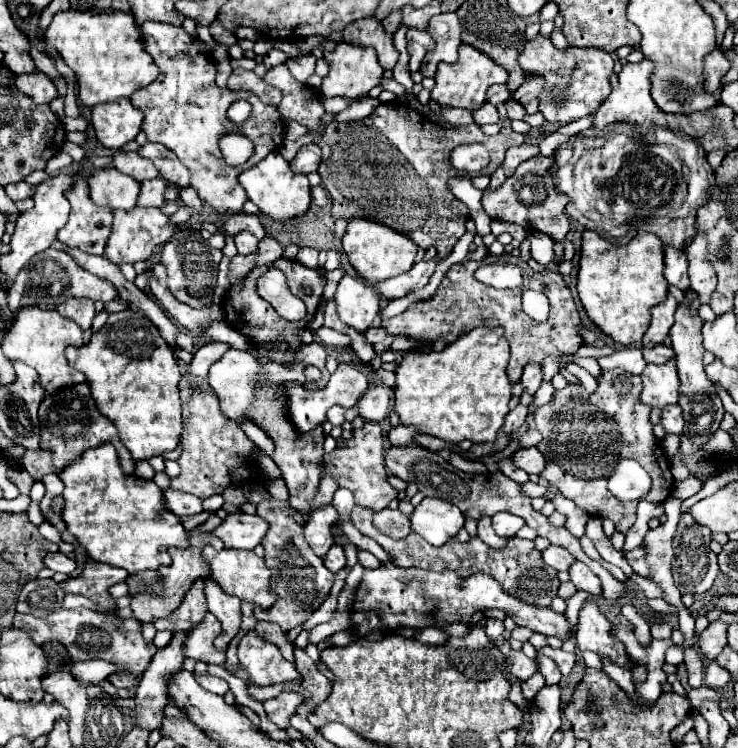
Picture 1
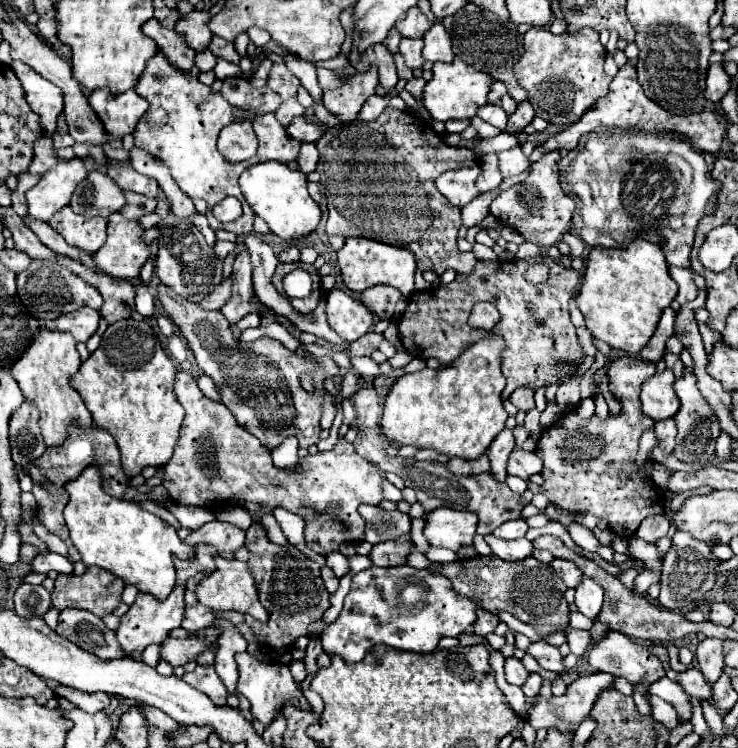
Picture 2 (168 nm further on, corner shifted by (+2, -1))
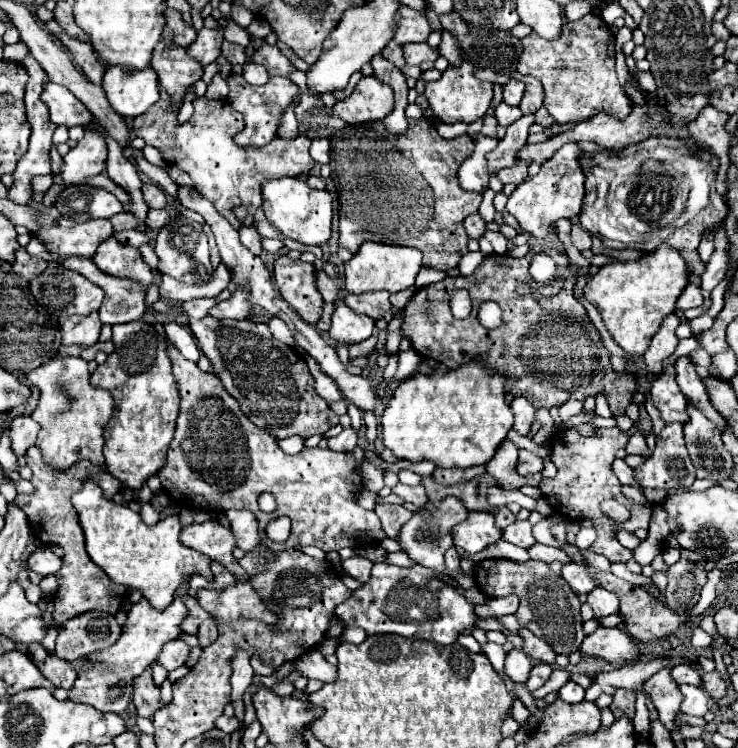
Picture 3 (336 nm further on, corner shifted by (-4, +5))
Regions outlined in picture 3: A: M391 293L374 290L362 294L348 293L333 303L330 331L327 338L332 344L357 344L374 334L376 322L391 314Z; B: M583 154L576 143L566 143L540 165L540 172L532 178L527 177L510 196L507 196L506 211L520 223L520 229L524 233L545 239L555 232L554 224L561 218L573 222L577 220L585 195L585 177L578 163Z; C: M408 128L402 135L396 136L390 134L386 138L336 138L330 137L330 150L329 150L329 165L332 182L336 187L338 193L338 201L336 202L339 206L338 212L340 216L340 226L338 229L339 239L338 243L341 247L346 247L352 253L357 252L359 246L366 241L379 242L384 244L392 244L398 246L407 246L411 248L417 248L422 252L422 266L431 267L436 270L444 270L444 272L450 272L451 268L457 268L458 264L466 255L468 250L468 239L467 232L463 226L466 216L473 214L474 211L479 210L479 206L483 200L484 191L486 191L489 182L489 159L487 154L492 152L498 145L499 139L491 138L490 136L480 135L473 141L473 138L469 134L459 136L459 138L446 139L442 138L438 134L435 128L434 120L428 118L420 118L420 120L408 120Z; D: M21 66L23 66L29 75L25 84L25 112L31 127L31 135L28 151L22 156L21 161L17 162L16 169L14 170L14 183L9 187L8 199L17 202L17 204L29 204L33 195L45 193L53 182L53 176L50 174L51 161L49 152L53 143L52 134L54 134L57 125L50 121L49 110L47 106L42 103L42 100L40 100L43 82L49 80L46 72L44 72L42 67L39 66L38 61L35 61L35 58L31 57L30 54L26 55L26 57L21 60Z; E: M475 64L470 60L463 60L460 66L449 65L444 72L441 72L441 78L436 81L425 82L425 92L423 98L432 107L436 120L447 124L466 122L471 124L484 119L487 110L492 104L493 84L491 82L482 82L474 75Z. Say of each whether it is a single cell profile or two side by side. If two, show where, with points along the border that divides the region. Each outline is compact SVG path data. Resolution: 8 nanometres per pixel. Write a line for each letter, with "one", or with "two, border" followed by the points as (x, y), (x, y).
A: two, border (341, 296), (355, 311), (367, 314), (373, 320)
B: one
C: two, border (475, 141), (473, 150), (457, 168), (454, 178), (466, 191), (477, 192), (482, 195)
D: two, border (49, 174), (37, 174), (31, 179), (30, 189), (32, 195)
E: one

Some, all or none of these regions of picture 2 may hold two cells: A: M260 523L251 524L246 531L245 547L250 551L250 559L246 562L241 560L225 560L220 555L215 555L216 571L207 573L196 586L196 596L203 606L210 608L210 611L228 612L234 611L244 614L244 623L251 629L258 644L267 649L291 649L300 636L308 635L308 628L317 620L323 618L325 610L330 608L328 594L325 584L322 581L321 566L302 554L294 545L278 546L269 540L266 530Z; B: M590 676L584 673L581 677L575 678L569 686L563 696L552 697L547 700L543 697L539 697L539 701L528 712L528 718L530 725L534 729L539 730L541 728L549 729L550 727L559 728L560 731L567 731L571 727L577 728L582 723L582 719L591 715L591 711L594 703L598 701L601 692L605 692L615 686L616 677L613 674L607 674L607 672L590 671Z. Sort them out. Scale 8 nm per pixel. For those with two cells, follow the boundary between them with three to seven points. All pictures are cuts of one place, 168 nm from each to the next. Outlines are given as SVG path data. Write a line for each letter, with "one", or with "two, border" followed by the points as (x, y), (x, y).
A: two, border (247, 563), (257, 597), (268, 619), (260, 621), (251, 615), (245, 615)
B: one

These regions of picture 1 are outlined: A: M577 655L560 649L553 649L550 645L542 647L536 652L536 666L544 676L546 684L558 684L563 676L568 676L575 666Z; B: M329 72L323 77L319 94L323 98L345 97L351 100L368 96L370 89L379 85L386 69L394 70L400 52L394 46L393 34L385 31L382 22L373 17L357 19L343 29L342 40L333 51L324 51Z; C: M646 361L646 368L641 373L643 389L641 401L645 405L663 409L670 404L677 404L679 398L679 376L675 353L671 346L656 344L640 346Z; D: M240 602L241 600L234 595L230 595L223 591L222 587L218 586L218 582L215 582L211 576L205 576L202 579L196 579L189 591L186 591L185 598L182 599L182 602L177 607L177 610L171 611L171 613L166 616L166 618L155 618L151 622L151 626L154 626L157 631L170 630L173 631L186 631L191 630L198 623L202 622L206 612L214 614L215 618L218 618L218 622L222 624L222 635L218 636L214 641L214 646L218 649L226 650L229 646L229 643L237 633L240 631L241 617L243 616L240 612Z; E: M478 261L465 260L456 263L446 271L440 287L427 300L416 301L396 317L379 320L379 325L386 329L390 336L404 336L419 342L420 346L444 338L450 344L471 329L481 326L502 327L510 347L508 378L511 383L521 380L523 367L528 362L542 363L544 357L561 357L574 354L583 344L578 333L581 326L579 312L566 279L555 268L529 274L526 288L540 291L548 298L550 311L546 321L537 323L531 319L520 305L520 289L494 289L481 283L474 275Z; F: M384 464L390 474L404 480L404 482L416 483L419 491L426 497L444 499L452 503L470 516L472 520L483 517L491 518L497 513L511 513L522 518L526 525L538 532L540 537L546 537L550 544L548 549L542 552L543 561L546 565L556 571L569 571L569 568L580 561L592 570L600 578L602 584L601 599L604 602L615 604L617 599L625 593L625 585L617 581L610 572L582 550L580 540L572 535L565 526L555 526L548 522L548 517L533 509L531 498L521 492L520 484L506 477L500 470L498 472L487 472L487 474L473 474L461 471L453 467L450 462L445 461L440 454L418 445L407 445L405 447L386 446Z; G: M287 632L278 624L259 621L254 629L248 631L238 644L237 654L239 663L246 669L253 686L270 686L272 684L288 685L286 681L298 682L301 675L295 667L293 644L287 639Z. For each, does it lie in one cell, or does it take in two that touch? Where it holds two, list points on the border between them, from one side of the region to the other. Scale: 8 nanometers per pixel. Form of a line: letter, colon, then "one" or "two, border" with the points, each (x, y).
A: two, border (538, 652), (548, 657), (563, 675)
B: two, border (341, 41), (345, 40), (355, 45), (371, 46), (374, 49), (377, 61), (384, 69)
C: two, border (674, 358), (670, 358), (662, 364), (646, 364)
D: two, border (203, 579), (203, 593), (208, 611)
E: one
F: two, border (551, 544), (557, 544), (565, 548), (577, 559)
G: two, border (253, 629), (268, 641), (273, 642), (281, 654), (294, 663)

